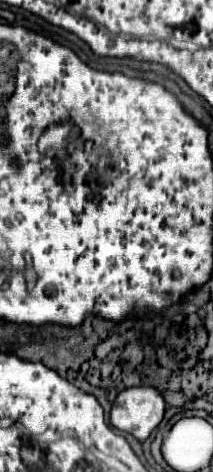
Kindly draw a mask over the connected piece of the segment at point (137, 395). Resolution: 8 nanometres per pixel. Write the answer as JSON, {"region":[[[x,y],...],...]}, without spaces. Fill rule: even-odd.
{"region":[[[129,387],[121,391],[111,409],[111,423],[145,441],[163,421],[165,399],[155,387]]]}

